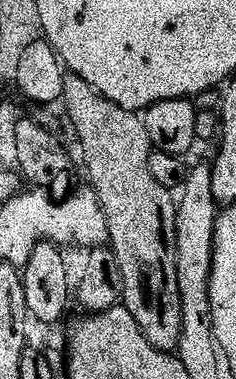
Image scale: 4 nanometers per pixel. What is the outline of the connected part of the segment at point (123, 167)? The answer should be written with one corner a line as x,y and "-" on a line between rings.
72,74
66,75
65,77
65,89
63,91
63,105
64,104
65,112
69,115
70,122
73,123
73,132
77,135
78,142
81,143
81,156
85,159
85,172
89,175
89,180
87,180
88,187
92,188
95,195
99,198
101,209
105,215
107,240
117,259
117,272
119,273
123,307
131,314
131,318
135,318
135,322
139,322
139,330
143,330
147,342
151,342
153,348
157,348
161,352
176,353
179,342
181,341
181,331
183,330
183,306
181,305
179,274
177,273
177,210
179,204
175,199
174,193
168,188
159,186
159,182
155,182
155,178
151,175
151,170
149,169
149,153
154,151
154,146
152,142
149,141
145,121
138,113
129,112
123,106
119,106
115,102
103,98
94,88
87,86
87,82
83,82
83,78

